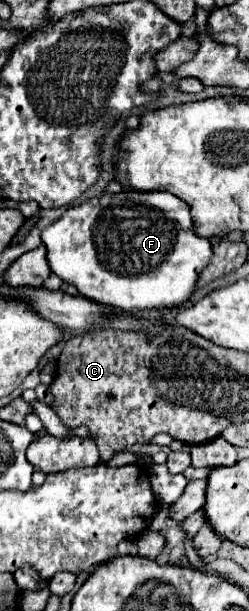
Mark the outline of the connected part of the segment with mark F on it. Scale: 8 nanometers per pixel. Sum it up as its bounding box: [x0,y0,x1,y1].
[40,191,210,311]

